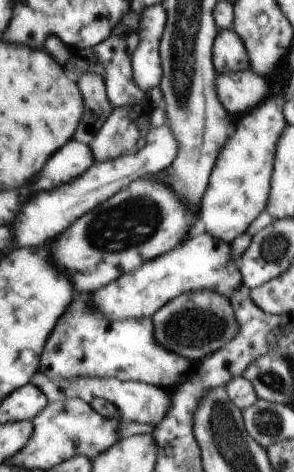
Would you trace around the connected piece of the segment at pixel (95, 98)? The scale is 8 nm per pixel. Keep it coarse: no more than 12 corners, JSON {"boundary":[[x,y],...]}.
{"boundary":[[105,80],[76,83],[85,109],[74,138],[89,145],[114,108]]}

